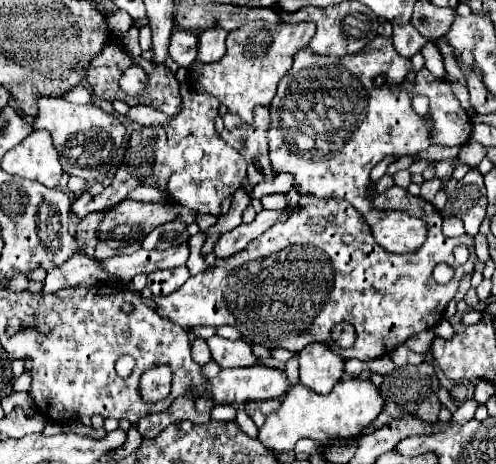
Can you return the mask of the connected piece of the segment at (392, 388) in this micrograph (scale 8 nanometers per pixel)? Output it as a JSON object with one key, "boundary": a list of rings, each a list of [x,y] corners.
{"boundary":[[[420,363],[420,365],[406,365],[406,367],[396,367],[392,373],[384,375],[384,381],[380,385],[380,395],[384,397],[384,409],[378,419],[374,419],[374,427],[386,425],[392,419],[398,417],[422,417],[426,423],[436,423],[438,421],[438,411],[440,411],[440,401],[438,401],[438,391],[440,381],[434,373],[434,367],[430,363]]]}

